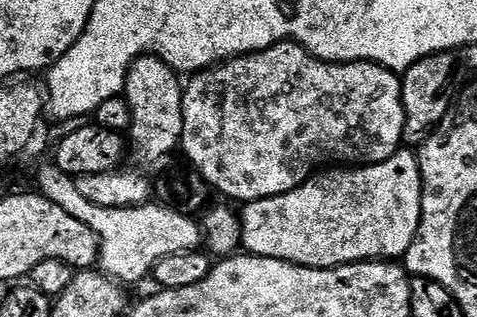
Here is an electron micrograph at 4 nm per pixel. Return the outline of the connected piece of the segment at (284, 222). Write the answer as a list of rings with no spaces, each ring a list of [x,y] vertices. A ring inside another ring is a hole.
[[[400,149],[388,157],[388,161],[358,165],[353,169],[323,170],[288,193],[245,204],[240,218],[242,247],[251,255],[305,267],[339,267],[365,263],[368,259],[401,260],[412,245],[422,220],[422,178],[417,154],[410,149]]]

